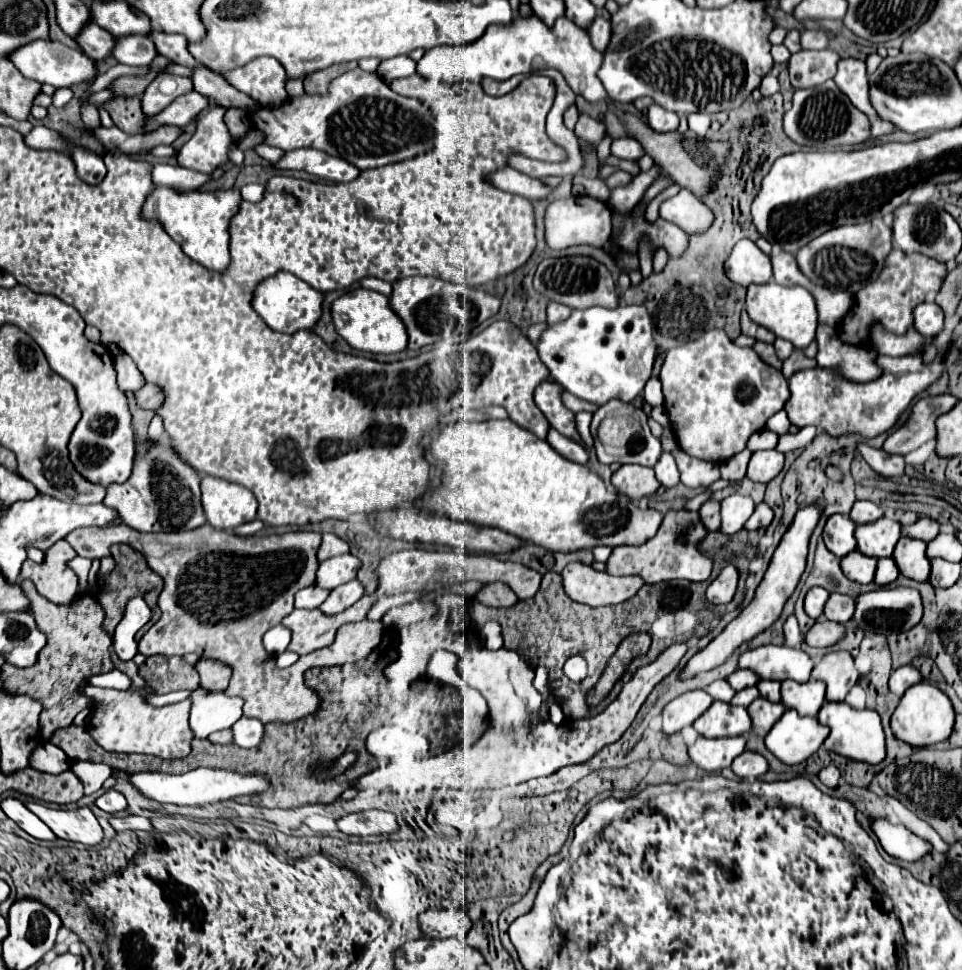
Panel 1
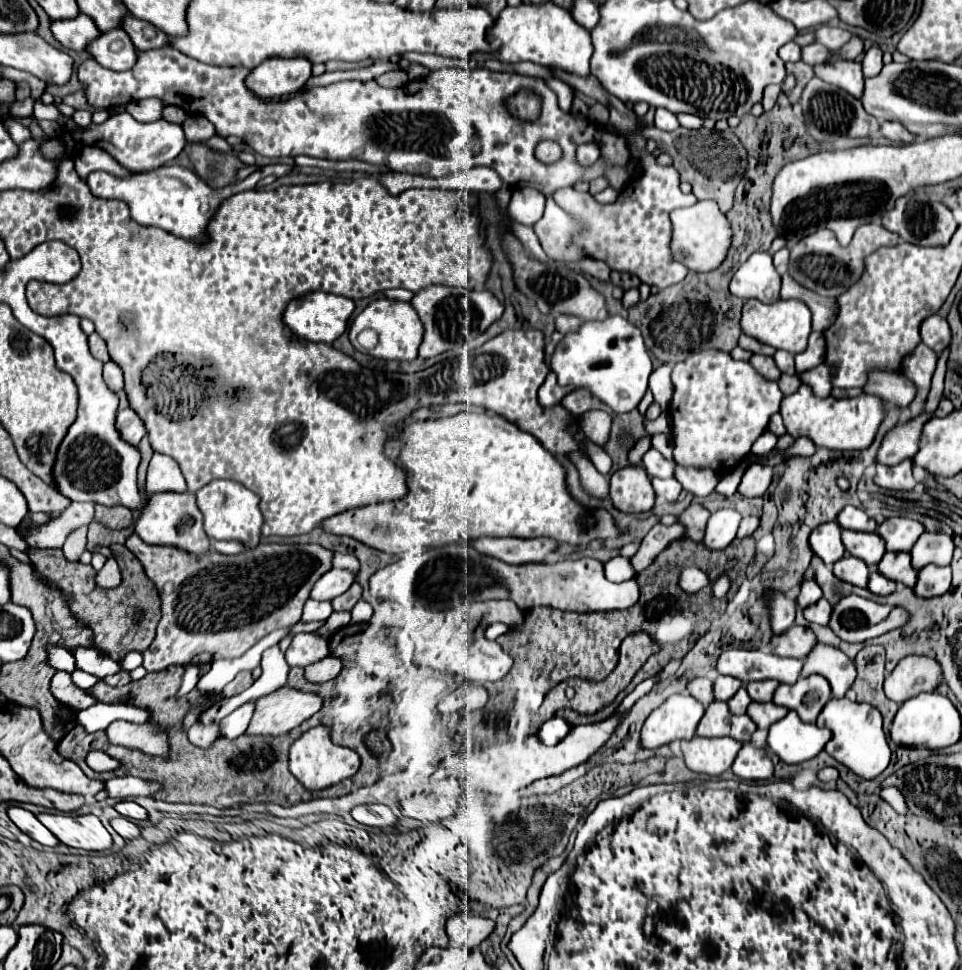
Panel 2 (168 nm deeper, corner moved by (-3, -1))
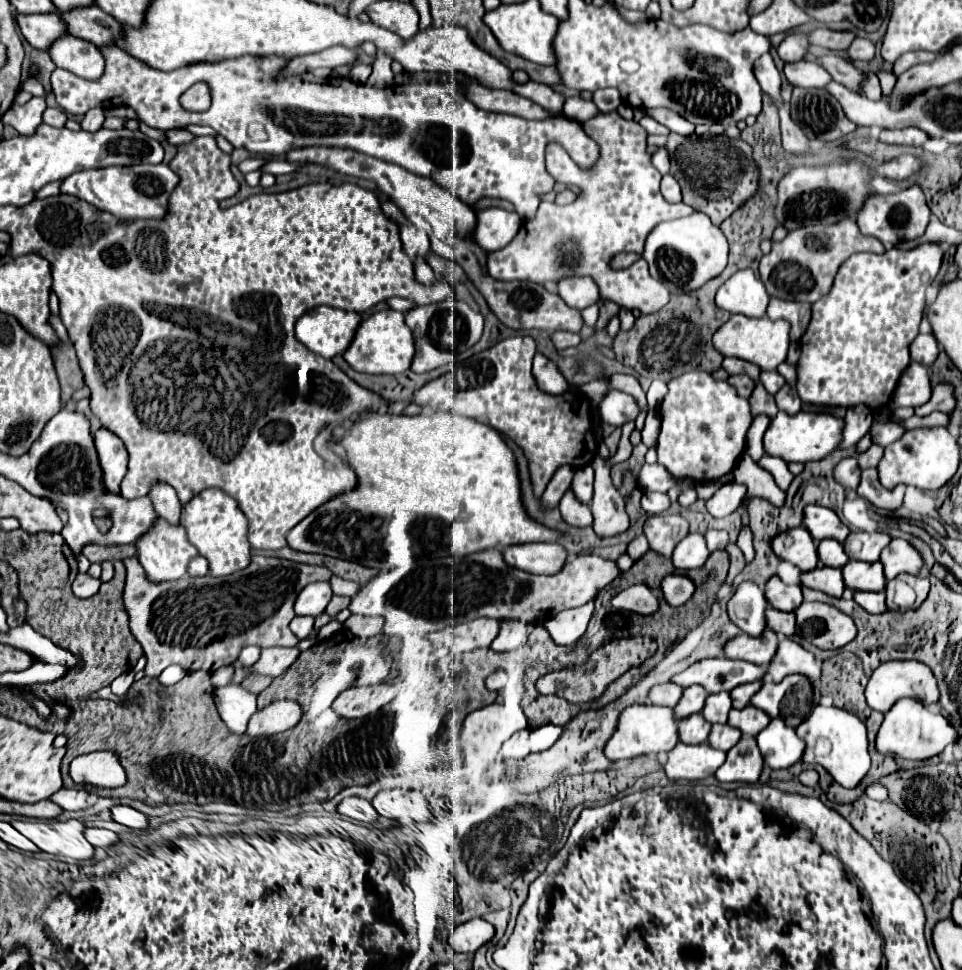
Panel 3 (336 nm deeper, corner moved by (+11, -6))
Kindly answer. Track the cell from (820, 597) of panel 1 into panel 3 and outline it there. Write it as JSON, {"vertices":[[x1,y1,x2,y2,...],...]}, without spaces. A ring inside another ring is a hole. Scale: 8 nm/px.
{"vertices":[[774,575,766,583,766,597,774,609,796,611,802,603,802,589,800,585,786,585,778,575]]}

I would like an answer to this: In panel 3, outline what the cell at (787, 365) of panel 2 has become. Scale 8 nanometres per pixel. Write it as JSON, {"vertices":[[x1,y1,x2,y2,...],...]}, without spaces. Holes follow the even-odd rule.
{"vertices":[[762,371,760,373,760,383,766,387,768,393,774,395,786,381,784,381,784,377,778,371]]}

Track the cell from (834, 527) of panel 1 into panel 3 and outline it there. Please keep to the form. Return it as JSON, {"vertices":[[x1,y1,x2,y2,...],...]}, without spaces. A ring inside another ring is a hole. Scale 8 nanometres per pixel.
{"vertices":[[796,527,786,533,780,533,778,537,772,539,772,549,780,559,792,561,798,565,802,571,812,571,818,565,816,557,816,541,814,537,804,529]]}

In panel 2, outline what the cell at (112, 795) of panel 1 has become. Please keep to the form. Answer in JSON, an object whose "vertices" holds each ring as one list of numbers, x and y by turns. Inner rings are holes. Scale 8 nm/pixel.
{"vertices":[[120,800,114,804,114,810,130,820,146,820,148,818,148,812,134,800]]}

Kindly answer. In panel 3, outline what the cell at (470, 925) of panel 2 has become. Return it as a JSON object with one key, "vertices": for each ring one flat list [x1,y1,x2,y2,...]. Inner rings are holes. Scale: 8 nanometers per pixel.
{"vertices":[[472,919,454,927,448,937,450,947,456,953,474,953,478,947,488,943,494,935,494,927,484,919]]}

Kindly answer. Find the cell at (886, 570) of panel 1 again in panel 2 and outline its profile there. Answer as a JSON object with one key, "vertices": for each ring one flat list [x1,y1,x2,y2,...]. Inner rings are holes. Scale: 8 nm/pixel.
{"vertices":[[872,572,870,574,870,582,868,582,868,590,874,592,874,594,878,594,878,596,888,596,888,594,892,594,896,590,896,582,886,580,878,572]]}

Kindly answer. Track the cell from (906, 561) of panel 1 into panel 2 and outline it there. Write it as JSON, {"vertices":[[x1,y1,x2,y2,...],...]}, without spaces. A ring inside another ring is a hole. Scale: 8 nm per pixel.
{"vertices":[[886,552,878,562,878,572,888,580,902,582,904,586,910,586,910,588,914,586,914,580,918,576,910,564,908,552]]}

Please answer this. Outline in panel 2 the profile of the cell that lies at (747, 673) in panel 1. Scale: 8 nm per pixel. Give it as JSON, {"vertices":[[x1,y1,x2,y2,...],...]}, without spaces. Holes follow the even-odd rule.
{"vertices":[[718,676,714,680,714,700,730,700,734,692,742,686,740,680,734,680,732,676]]}

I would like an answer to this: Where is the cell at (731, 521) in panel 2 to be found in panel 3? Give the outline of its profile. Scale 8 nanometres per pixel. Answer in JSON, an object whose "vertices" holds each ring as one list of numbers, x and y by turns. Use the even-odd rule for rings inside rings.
{"vertices":[[688,533,674,549,672,561,678,569,698,569,708,559,708,547,704,543,704,533]]}

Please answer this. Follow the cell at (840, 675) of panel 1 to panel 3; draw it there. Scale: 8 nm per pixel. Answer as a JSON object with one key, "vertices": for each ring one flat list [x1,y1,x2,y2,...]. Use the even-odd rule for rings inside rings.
{"vertices":[[780,637,778,651,768,667,768,675,778,683,786,675,792,675,792,673,806,675,810,681,820,683,822,669,820,669,820,663,816,661,816,657,808,649,804,649,800,643,792,641,788,637]]}

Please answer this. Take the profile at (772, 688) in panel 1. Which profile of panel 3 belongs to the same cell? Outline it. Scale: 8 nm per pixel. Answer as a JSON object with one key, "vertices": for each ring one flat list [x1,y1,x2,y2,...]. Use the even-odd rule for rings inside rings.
{"vertices":[[754,681,752,685,738,685,736,689,730,691,730,697,732,697,732,705,734,709,744,709,750,705,750,699,752,695,762,687,760,681]]}

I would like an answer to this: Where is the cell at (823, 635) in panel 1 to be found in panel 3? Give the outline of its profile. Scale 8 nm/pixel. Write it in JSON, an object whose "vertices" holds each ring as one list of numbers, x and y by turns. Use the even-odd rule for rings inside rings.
{"vertices":[[766,629,760,637,748,637,746,633,730,639,724,647,726,657,742,659,754,665,770,665,772,657,776,655,778,637,772,629]]}

